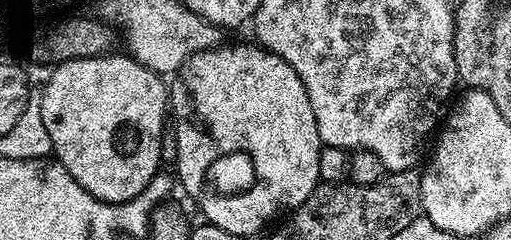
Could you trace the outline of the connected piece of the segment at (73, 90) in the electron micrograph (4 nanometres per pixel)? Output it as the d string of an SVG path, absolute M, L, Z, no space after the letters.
M125 52L67 60L56 63L52 69L40 90L43 94L42 122L51 138L56 161L71 172L76 185L95 196L98 202L130 202L147 188L147 184L151 184L163 166L160 136L167 123L166 79Z

